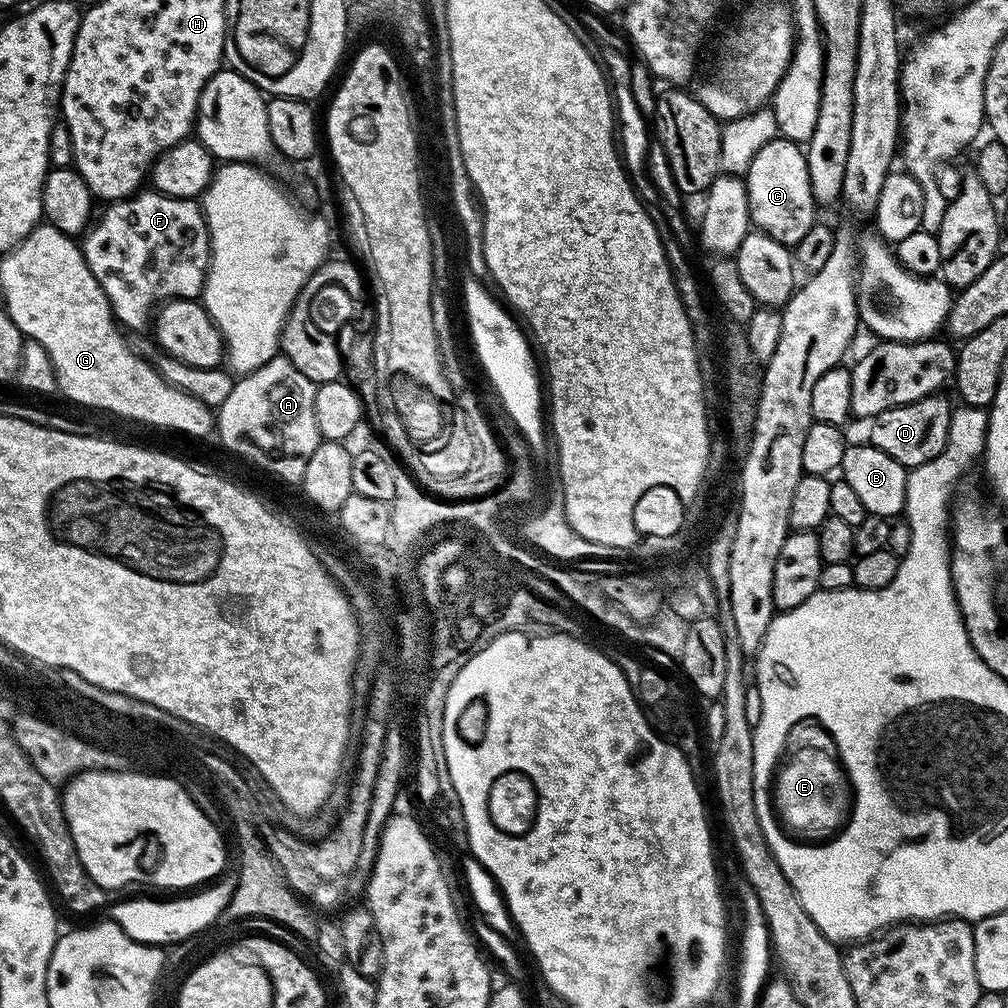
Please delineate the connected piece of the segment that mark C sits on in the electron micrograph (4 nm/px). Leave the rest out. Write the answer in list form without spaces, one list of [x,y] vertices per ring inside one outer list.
[[[777,138],[766,142],[746,173],[751,223],[778,242],[795,246],[817,223],[818,205],[810,190],[810,174],[805,149],[797,141]]]

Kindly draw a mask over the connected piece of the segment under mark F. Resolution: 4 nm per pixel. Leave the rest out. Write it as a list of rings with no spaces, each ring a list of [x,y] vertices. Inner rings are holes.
[[[141,190],[126,200],[109,203],[105,208],[108,209],[101,214],[100,221],[98,216],[83,237],[84,260],[94,278],[98,278],[112,307],[112,315],[125,329],[140,332],[147,324],[149,327],[161,302],[194,300],[203,293],[208,266],[212,262],[212,242],[208,238],[203,207],[195,199],[179,200],[155,190]]]

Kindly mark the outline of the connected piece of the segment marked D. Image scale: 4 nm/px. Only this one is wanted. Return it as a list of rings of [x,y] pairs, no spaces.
[[[937,394],[922,398],[918,402],[882,410],[882,414],[871,417],[872,429],[869,430],[867,439],[875,448],[882,450],[882,454],[890,454],[890,458],[894,458],[894,462],[901,464],[905,470],[917,468],[922,466],[922,462],[930,462],[930,458],[938,458],[938,454],[942,454],[942,450],[946,446],[946,438],[950,434],[950,418],[953,407],[953,401],[948,401],[944,394]]]

